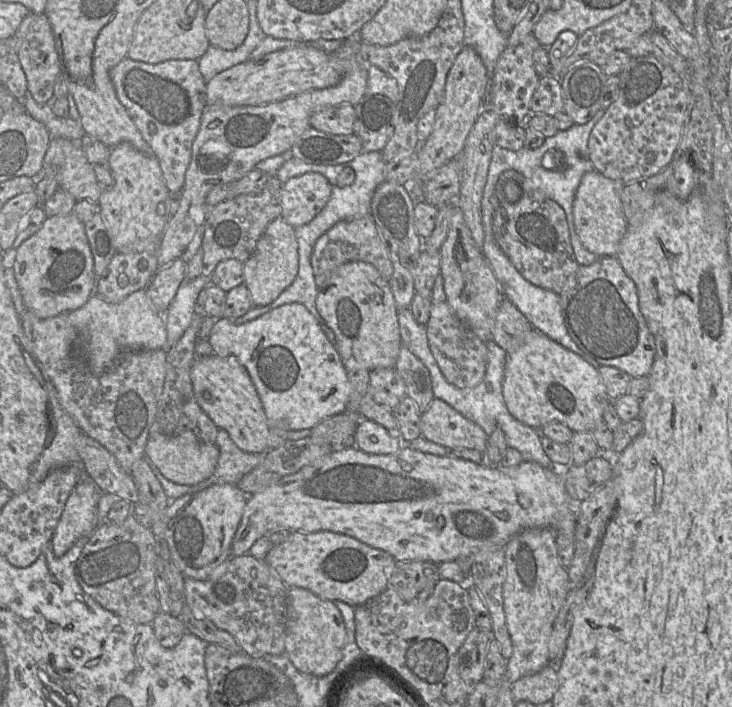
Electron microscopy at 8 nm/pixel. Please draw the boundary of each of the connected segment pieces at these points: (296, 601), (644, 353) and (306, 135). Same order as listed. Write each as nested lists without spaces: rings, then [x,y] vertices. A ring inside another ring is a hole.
[[[288,587],[285,654],[298,671],[314,676],[333,671],[342,657],[345,639],[343,617],[334,602],[322,600],[303,588]]]
[[[616,256],[600,257],[591,265],[579,265],[559,294],[567,332],[576,345],[599,365],[618,368],[632,378],[648,376],[654,364],[656,344],[639,309],[638,292]]]
[[[309,127],[294,143],[293,156],[318,165],[339,165],[352,161],[362,150],[356,134],[333,135]]]

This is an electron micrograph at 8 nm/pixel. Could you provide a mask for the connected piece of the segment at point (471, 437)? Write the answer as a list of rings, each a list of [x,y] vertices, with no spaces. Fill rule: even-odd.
[[[434,398],[420,417],[421,437],[449,450],[486,451],[488,434],[446,402]]]

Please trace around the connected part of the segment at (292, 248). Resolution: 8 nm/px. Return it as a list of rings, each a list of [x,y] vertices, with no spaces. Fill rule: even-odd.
[[[280,216],[267,226],[254,253],[243,263],[244,285],[249,291],[252,307],[266,306],[275,301],[293,283],[298,270],[299,251],[295,227]]]

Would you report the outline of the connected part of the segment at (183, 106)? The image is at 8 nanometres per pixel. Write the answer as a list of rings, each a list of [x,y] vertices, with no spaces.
[[[126,57],[109,72],[117,97],[128,111],[137,129],[149,145],[150,153],[159,161],[166,187],[171,196],[179,196],[192,155],[193,141],[206,108],[206,81],[199,71],[198,60],[168,60],[147,64]]]

